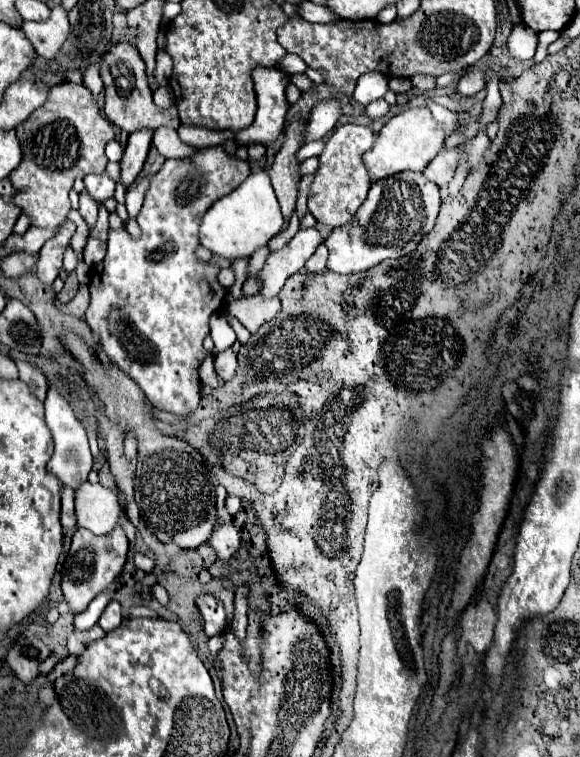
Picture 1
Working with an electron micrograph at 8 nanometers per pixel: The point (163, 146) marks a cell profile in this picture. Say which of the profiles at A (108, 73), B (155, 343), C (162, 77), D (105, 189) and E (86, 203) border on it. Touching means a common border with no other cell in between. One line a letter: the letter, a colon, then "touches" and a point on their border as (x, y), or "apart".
A: touches (166, 126)
B: touches (184, 157)
C: apart
D: apart
E: apart

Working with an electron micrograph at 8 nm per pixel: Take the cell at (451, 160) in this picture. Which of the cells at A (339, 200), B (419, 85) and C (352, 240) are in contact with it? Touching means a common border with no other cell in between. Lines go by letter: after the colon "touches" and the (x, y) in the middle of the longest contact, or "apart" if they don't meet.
A: apart
B: apart
C: touches (429, 179)

